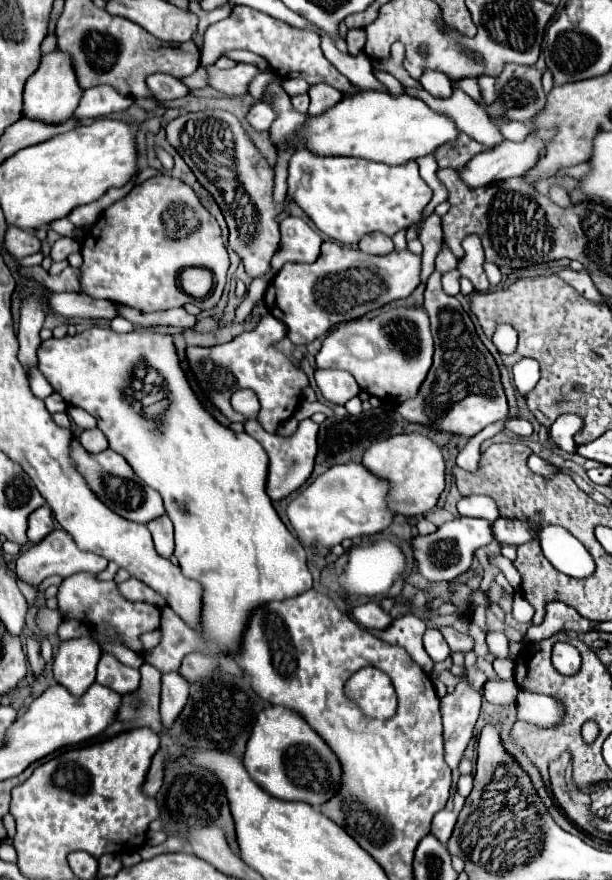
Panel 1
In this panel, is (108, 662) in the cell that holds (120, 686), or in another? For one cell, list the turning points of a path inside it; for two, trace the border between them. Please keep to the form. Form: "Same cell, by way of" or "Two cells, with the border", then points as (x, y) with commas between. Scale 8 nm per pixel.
Same cell, by way of (114, 668)

